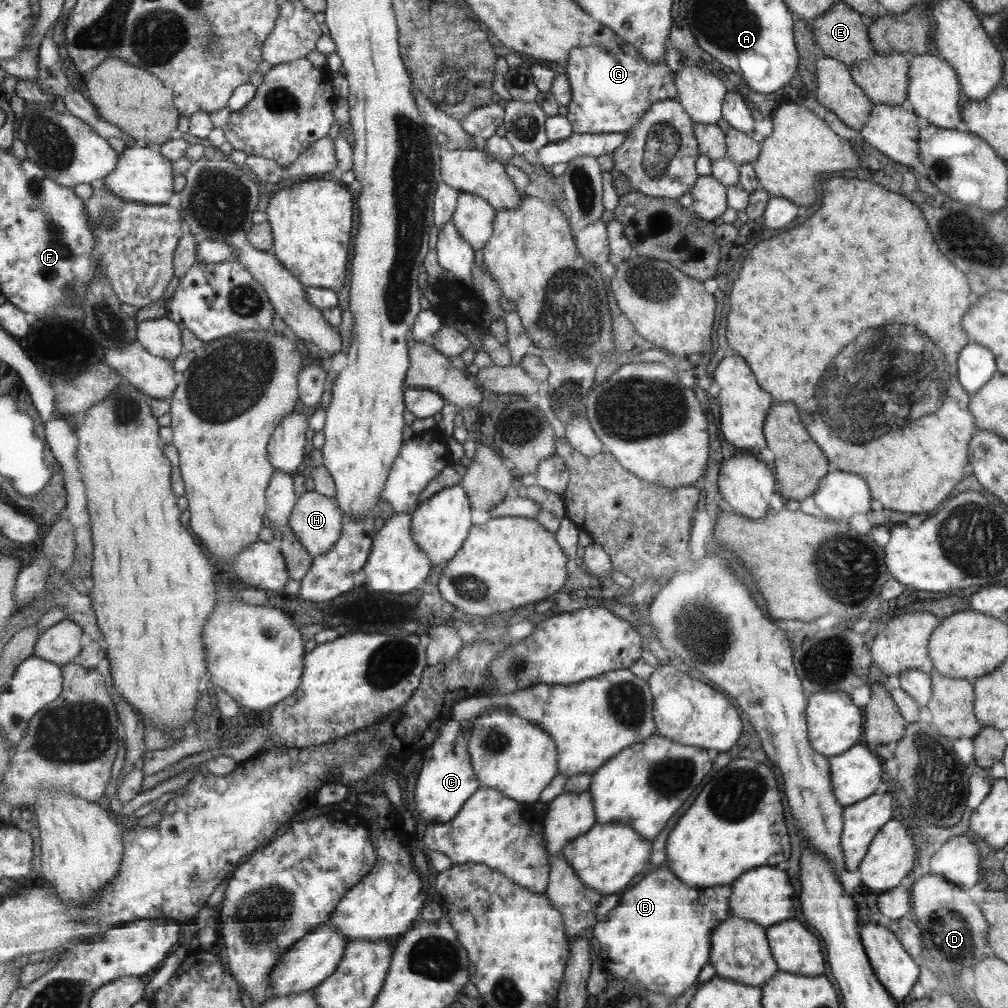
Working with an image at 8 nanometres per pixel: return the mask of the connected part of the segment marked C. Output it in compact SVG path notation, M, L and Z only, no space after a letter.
M449 719L440 726L440 732L423 755L419 775L411 786L414 807L421 819L433 824L448 823L459 813L461 806L477 791L477 780L473 776L471 756L468 754L467 741L461 735L459 723Z

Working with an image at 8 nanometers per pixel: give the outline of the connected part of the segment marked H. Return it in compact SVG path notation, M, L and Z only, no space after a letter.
M304 491L293 505L288 526L312 557L326 553L340 538L344 517L336 499Z

